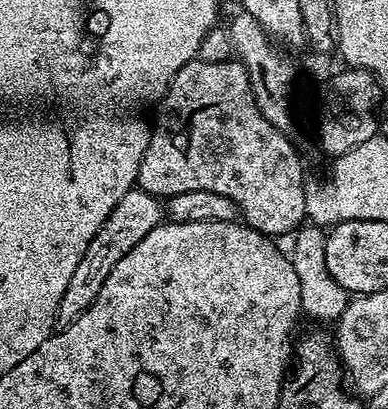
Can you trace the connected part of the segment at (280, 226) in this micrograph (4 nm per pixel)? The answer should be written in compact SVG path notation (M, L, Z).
M195 59L180 67L172 79L172 83L166 89L166 94L157 102L153 110L154 117L158 120L158 126L153 126L150 134L150 142L144 151L144 159L140 159L138 167L138 178L136 180L137 188L143 189L146 193L159 199L165 199L172 195L180 195L184 191L216 191L216 195L224 195L232 199L232 203L238 208L241 220L250 228L255 229L257 233L265 233L271 239L278 239L281 233L293 234L307 220L306 216L306 186L307 182L302 181L302 167L294 155L294 147L288 141L287 134L280 132L260 111L258 101L254 98L254 91L250 87L250 76L243 67L241 61L229 59L230 61L202 61Z

